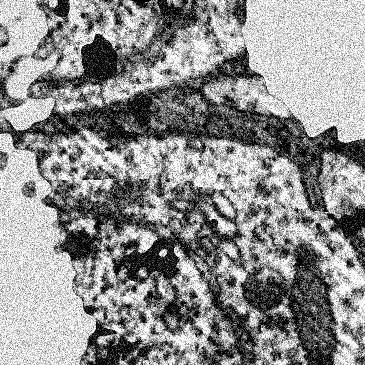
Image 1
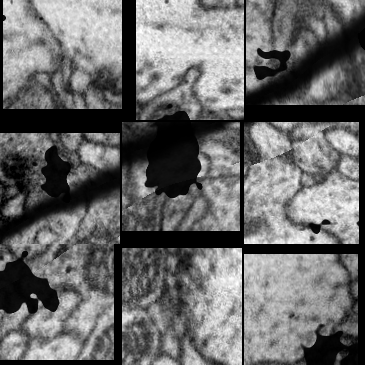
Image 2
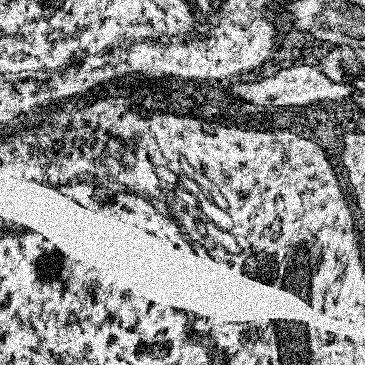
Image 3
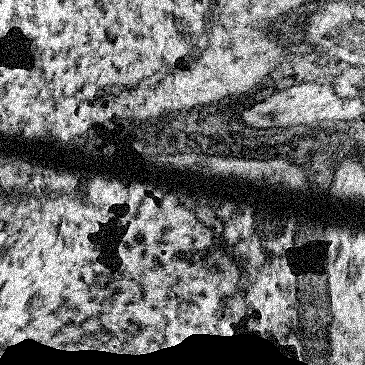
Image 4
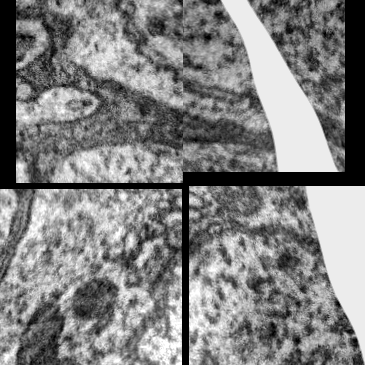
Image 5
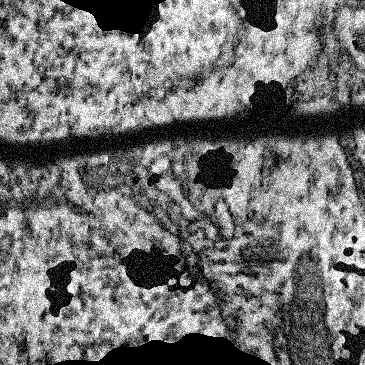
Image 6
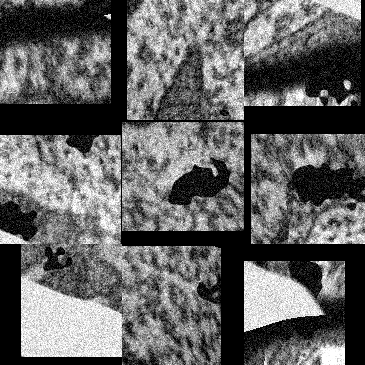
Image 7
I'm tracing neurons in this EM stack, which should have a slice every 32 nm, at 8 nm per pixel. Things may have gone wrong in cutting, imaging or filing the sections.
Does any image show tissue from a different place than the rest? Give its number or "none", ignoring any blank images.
2

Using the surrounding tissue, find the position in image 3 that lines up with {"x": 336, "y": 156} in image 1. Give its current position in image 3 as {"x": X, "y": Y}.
{"x": 357, "y": 137}

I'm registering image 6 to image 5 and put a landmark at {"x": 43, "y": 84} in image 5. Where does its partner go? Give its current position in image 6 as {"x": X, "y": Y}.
{"x": 335, "y": 93}

